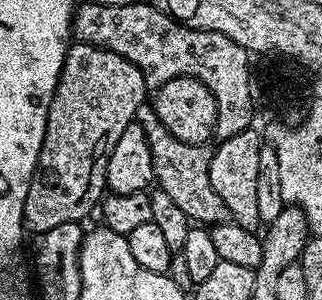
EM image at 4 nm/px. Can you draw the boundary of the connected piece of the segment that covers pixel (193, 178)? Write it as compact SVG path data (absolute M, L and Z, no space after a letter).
M152 108L139 111L138 121L146 132L146 140L150 143L150 156L154 160L154 182L166 196L174 199L174 204L186 212L193 223L203 224L211 228L219 222L229 221L226 204L222 204L222 196L214 192L210 184L210 168L208 167L209 151L203 145L183 143L172 134L162 132L159 119Z

